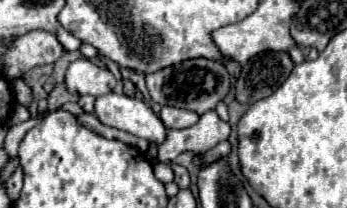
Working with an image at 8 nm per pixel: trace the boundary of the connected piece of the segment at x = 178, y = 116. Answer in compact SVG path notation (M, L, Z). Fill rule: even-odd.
M163 107L161 121L165 123L165 127L185 129L185 127L195 125L199 121L199 115L195 111L185 111L185 109L177 109L177 107Z

